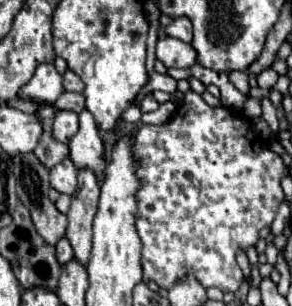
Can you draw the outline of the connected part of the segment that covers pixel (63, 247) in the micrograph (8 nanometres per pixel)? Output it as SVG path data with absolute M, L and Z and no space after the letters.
M67 237L59 239L59 243L57 243L55 247L57 247L57 261L59 261L61 265L65 265L65 263L69 263L69 261L73 259L73 251L71 251L71 243L67 241Z

